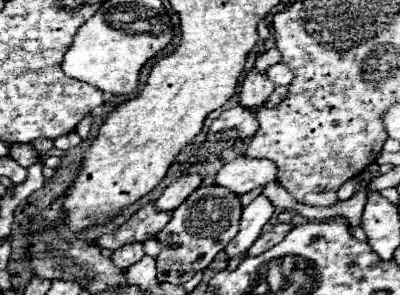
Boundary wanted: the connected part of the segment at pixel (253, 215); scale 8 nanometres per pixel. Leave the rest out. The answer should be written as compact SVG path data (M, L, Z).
M259 195L251 205L247 205L243 209L237 239L233 239L233 243L229 243L229 247L225 247L227 259L233 259L237 255L243 255L251 247L251 243L261 235L263 225L271 219L273 211L275 211L275 207L263 195Z

